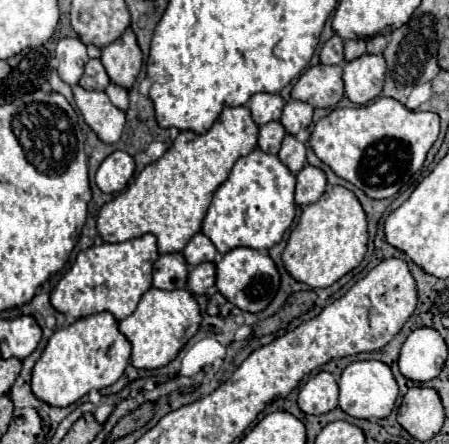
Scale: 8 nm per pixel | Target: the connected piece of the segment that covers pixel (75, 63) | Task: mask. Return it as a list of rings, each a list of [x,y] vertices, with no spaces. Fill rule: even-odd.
[[[67,37],[67,39],[61,39],[61,41],[57,43],[55,57],[57,57],[57,61],[59,61],[59,65],[57,65],[59,77],[61,77],[67,85],[77,85],[79,79],[81,79],[83,67],[85,67],[85,63],[89,61],[89,57],[87,57],[87,47],[85,47],[77,37]]]

